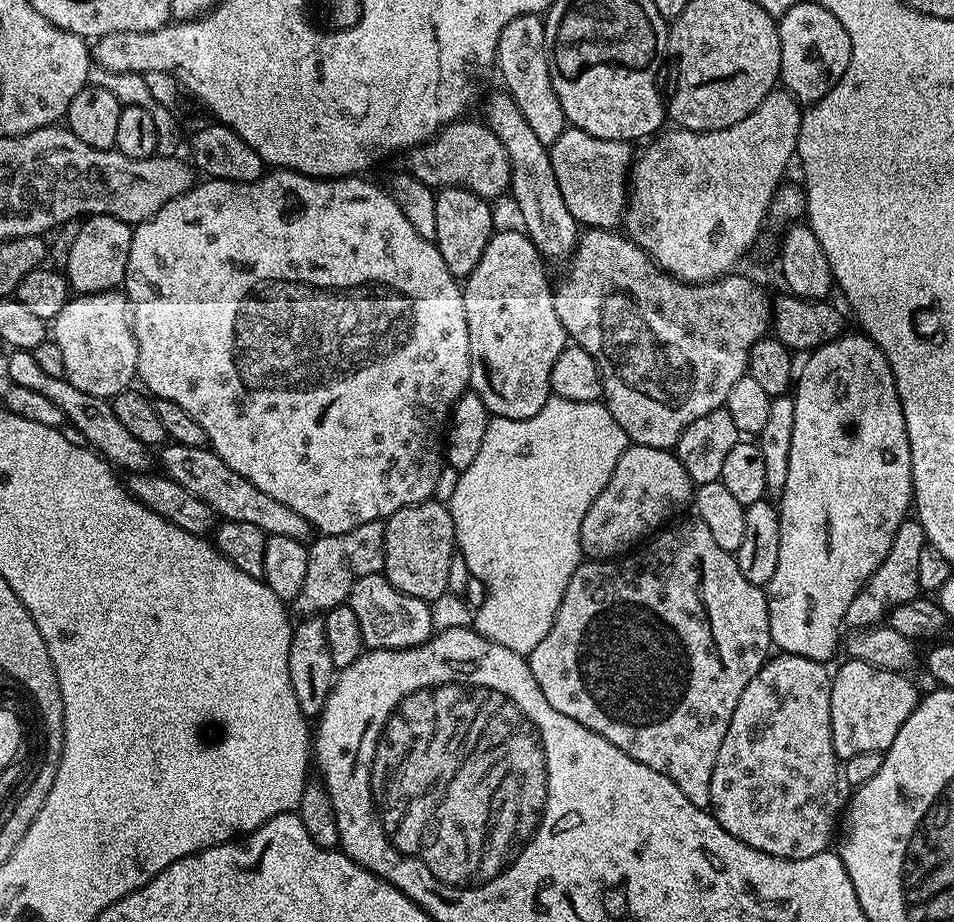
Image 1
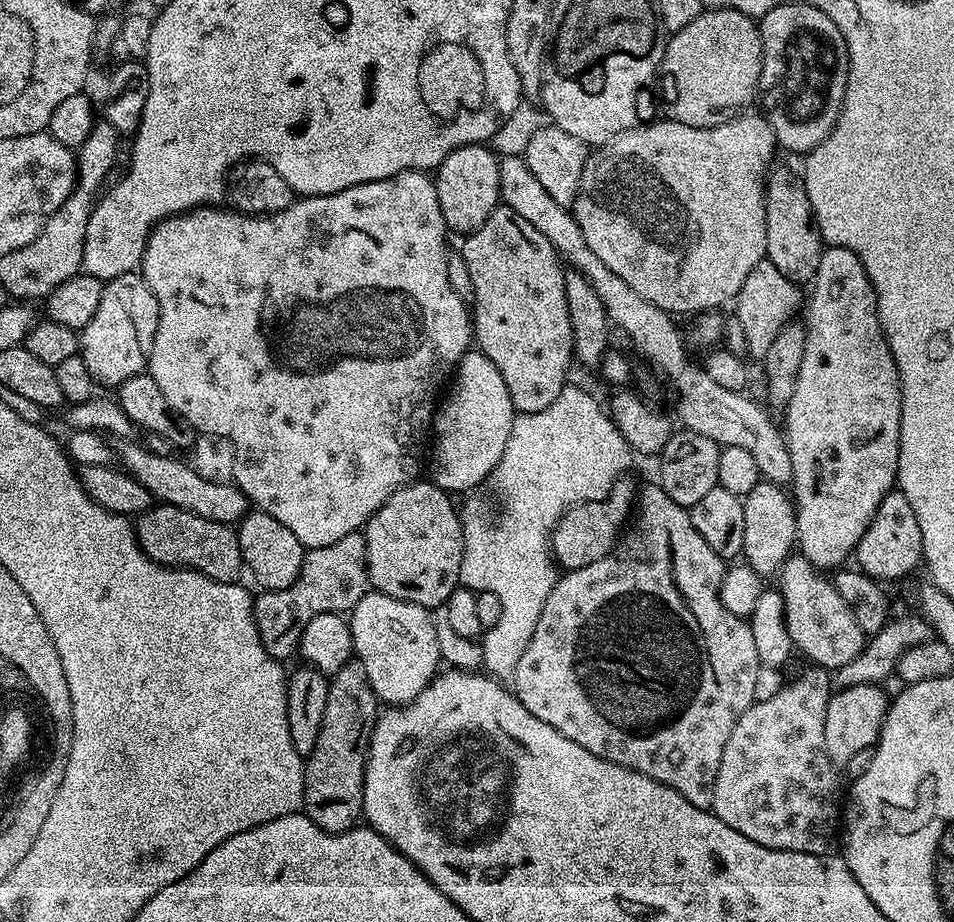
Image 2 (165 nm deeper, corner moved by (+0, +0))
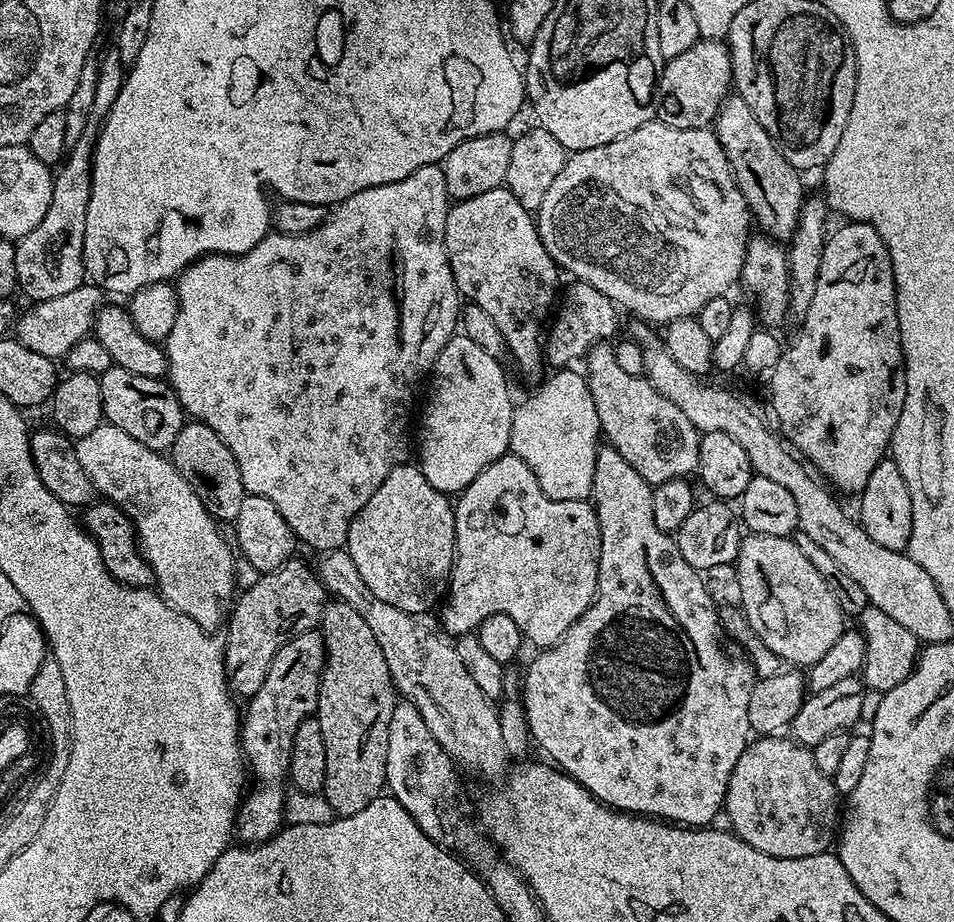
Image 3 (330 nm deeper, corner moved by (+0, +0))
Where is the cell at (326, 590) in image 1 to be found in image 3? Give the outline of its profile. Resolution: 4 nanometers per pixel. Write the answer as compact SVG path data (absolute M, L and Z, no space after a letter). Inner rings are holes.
M299 558L287 560L275 572L265 572L255 578L257 580L241 596L239 593L235 597L226 616L228 633L222 636L228 687L243 698L251 697L258 686L262 686L274 654L278 654L289 638L319 625L326 603L325 586L316 577L313 565L303 564Z

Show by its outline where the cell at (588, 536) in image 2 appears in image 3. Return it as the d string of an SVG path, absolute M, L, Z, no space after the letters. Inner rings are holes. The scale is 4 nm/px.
M511 454L498 458L498 462L486 466L486 470L482 470L482 474L478 474L478 478L474 478L474 482L470 482L470 486L466 486L464 491L459 493L454 507L456 510L456 561L452 563L452 578L448 581L446 593L448 605L444 608L443 631L452 638L467 636L475 633L480 623L490 618L490 614L510 614L510 618L514 618L514 623L518 625L518 630L522 630L525 641L529 645L537 644L535 647L543 650L557 644L566 634L566 630L570 630L570 626L578 622L580 615L596 599L596 583L600 569L600 527L595 507L588 500L552 500L542 490L542 486L538 486L538 478L534 478L530 466L526 466L522 458Z

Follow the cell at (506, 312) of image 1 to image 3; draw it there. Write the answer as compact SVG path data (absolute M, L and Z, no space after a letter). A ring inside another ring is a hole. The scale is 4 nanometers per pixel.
M506 186L457 200L446 218L446 254L461 297L482 306L494 318L521 374L528 380L542 379L546 321L558 300L556 283L562 272L542 246L533 213L525 210Z

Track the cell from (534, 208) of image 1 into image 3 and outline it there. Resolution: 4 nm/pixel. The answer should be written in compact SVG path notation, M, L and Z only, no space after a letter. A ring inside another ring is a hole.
M603 342L593 345L587 352L587 362L586 379L590 386L590 394L594 398L594 410L598 410L600 430L603 439L610 447L618 450L618 454L622 454L622 458L626 458L626 462L630 462L630 466L634 466L634 470L638 470L638 474L642 474L642 478L646 478L646 482L653 486L667 480L691 477L698 466L701 433L696 431L690 418L686 418L686 414L682 414L682 410L678 410L678 406L670 402L670 398L658 394L656 387L643 375L626 374L626 371L618 366L615 347L611 343Z

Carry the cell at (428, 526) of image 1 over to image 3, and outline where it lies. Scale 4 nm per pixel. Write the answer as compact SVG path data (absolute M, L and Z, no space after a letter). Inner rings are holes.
M402 463L386 474L386 482L370 494L366 506L362 506L350 522L346 551L350 558L354 558L362 582L366 582L374 598L412 615L425 615L424 612L447 593L448 581L452 578L452 563L456 561L456 510L453 501L445 493L434 490L415 463Z

